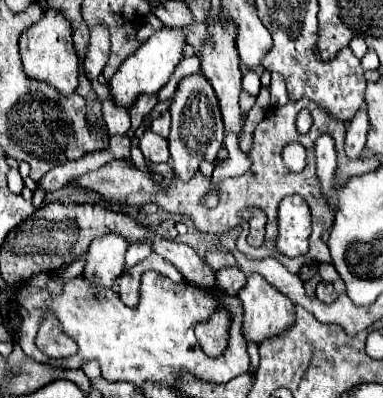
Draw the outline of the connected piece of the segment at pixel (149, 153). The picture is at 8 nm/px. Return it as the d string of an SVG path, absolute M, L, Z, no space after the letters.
M150 129L144 131L138 147L140 147L144 159L150 163L166 163L168 161L168 141Z

